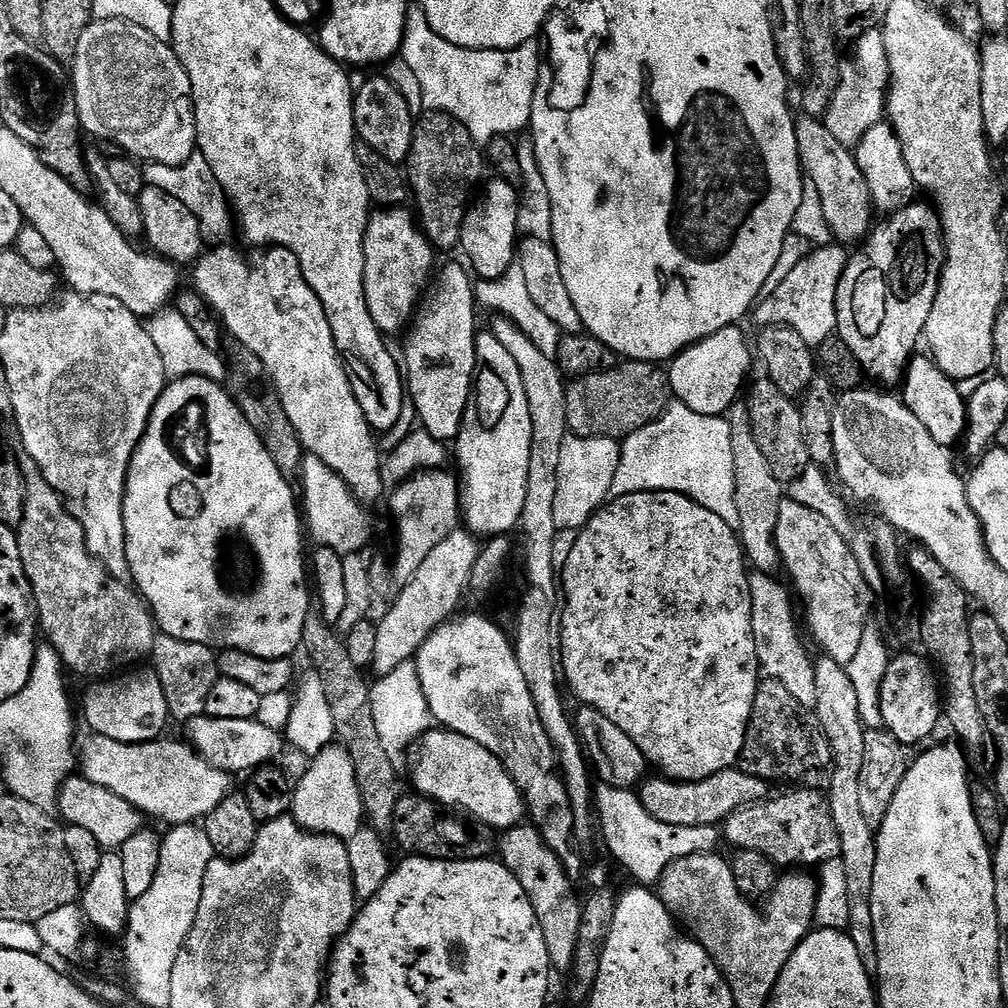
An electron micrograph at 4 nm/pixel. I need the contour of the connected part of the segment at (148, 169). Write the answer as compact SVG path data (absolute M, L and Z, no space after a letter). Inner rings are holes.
M194 154L185 164L178 166L166 166L165 164L153 164L151 162L143 165L144 182L147 187L166 190L170 198L178 198L194 218L198 218L202 238L205 245L224 246L229 243L228 235L234 232L234 212L230 207L228 195L222 190L218 178L214 178L214 170L210 170L210 162L199 154Z

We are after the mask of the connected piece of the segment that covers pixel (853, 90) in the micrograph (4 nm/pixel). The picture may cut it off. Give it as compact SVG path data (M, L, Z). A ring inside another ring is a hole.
M871 28L855 41L853 48L856 49L852 52L852 61L843 65L834 98L822 118L826 130L830 130L830 134L834 134L838 142L842 142L842 146L851 149L855 149L862 134L866 134L870 126L885 119L888 100L888 59L883 31L880 28Z

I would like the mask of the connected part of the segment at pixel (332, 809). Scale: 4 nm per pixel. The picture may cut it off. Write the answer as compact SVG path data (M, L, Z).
M329 746L311 757L309 764L312 765L305 770L304 777L295 781L290 815L305 832L314 832L317 836L337 836L346 842L366 824L358 782L355 781L354 762L344 747Z

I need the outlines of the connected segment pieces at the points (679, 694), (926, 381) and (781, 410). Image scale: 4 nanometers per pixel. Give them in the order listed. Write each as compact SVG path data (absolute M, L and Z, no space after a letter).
M635 492L609 499L579 529L576 538L568 552L568 561L562 564L562 611L558 616L558 660L567 687L568 684L572 687L581 705L606 714L606 718L610 718L618 730L630 734L634 746L642 750L645 761L651 767L653 764L669 780L701 780L733 767L741 759L744 750L756 687L762 679L756 647L752 641L752 591L748 588L750 572L746 567L746 557L740 547L737 529L722 522L718 514L710 514L706 506L680 492Z
M913 355L902 377L902 399L914 418L926 426L926 434L934 438L943 448L951 449L952 444L961 443L968 426L968 405L959 393L957 383L947 376L927 355Z
M761 378L753 382L746 403L754 442L758 442L758 450L762 450L766 462L770 462L770 474L774 474L781 485L787 486L810 465L797 401L782 394L772 380Z

